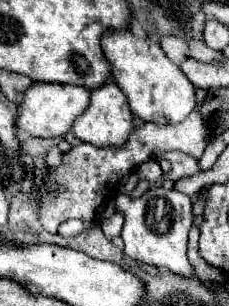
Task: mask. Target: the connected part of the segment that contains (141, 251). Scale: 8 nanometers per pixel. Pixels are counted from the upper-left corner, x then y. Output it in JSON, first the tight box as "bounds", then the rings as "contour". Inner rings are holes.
{"bounds":[114,186,198,280],"contour":[[[152,186],[140,198],[130,198],[130,194],[118,194],[114,206],[116,206],[116,212],[124,214],[124,228],[122,228],[124,248],[122,250],[128,258],[138,260],[142,264],[170,270],[172,274],[178,274],[184,278],[198,280],[186,256],[188,232],[194,224],[190,196],[176,190],[164,190],[162,186]]]}

